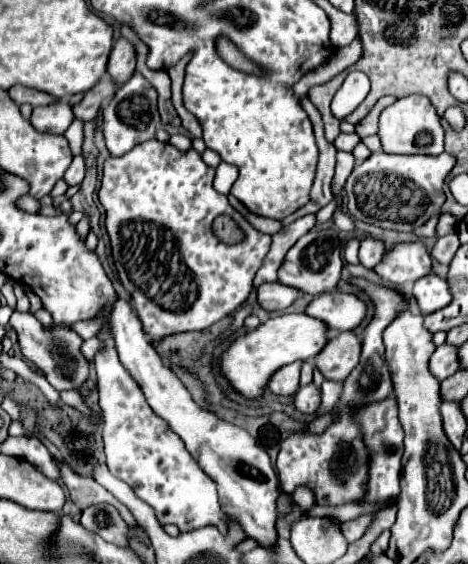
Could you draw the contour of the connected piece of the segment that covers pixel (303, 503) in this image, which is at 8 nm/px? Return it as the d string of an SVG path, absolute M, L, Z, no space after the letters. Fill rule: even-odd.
M295 490L293 500L297 502L297 506L299 506L301 510L307 510L309 506L313 506L313 504L315 504L315 502L313 502L313 494L309 494L307 490Z

